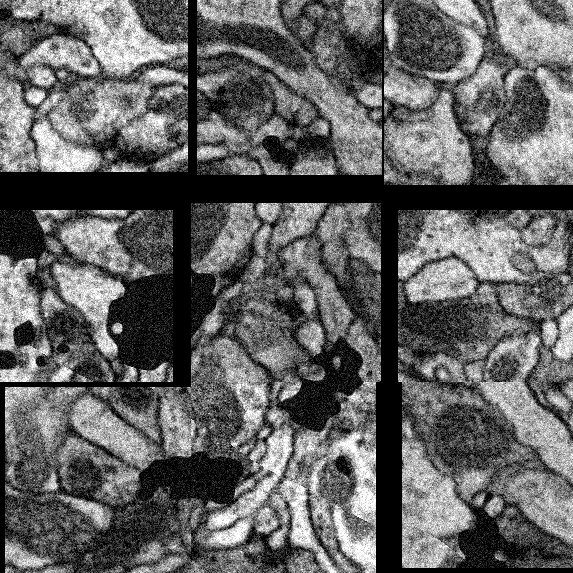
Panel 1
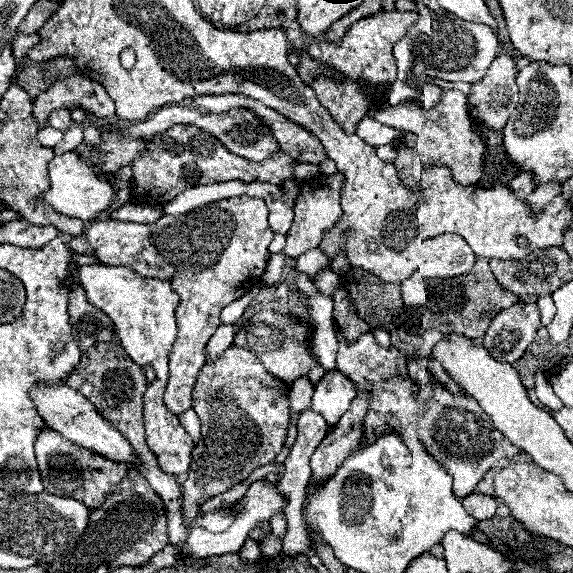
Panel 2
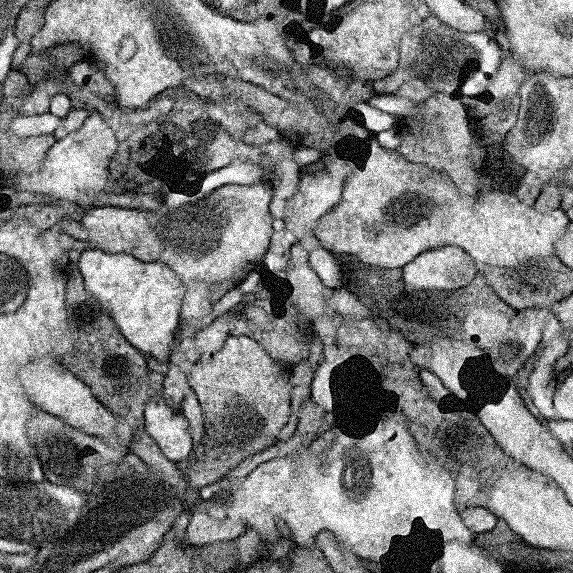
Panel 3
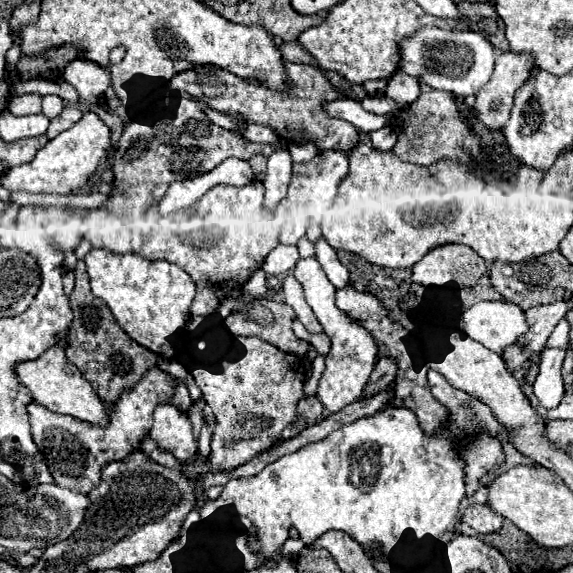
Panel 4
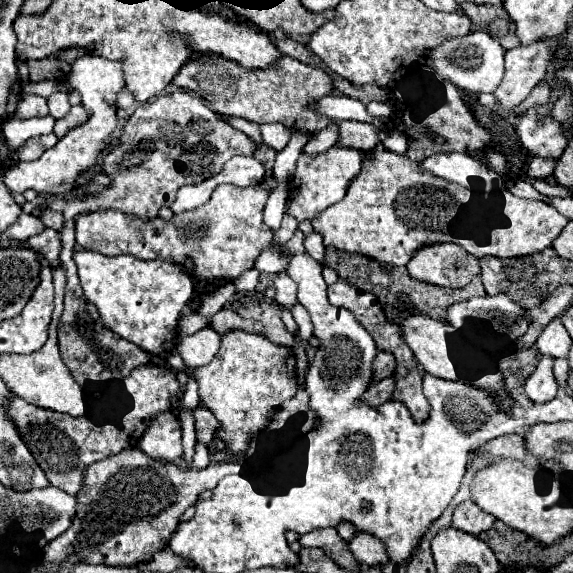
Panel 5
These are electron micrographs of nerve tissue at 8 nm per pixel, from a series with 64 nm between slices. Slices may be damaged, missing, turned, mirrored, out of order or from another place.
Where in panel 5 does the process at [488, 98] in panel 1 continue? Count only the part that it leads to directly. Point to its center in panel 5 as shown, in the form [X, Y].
[525, 67]

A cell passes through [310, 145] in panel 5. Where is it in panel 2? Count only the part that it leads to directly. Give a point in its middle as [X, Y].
[304, 171]

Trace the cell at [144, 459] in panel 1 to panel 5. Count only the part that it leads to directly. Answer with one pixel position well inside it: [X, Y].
[43, 378]

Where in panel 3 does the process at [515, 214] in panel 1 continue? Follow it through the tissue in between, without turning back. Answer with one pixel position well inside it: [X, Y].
[529, 189]

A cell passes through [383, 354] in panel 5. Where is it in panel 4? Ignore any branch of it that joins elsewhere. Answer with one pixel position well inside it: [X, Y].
[382, 375]

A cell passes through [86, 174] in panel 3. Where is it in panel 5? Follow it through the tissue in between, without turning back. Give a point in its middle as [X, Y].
[99, 81]

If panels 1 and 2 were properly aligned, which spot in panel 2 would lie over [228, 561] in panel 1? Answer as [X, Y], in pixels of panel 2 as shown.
[222, 566]

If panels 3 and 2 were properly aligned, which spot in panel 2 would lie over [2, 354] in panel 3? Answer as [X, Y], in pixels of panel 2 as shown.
[2, 367]

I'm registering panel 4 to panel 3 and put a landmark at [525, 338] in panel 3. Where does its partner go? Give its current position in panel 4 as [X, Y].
[532, 338]

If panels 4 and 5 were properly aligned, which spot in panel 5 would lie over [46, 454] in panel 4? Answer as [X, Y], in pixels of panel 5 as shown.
[39, 454]

